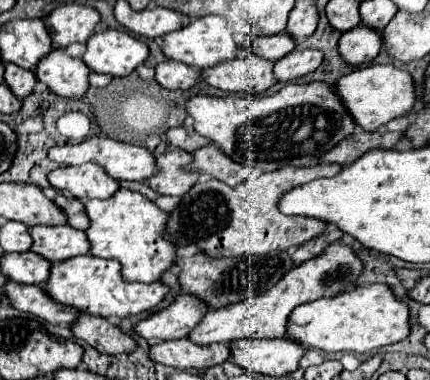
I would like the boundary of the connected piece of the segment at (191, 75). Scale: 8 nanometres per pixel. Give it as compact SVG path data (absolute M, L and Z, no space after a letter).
M167 59L155 69L155 79L165 89L191 89L201 81L201 69Z

